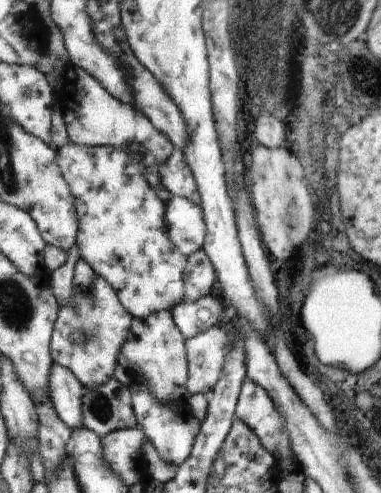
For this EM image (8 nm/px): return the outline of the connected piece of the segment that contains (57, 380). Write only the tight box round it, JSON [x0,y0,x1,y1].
[47,364,87,429]

